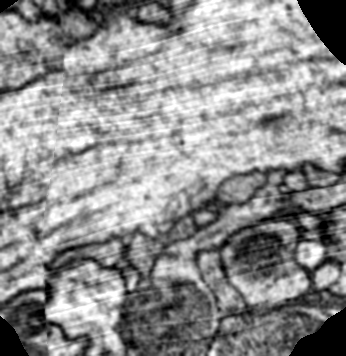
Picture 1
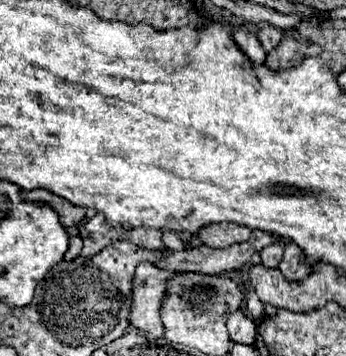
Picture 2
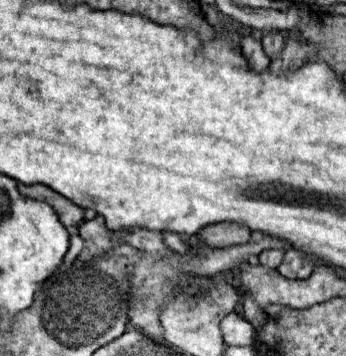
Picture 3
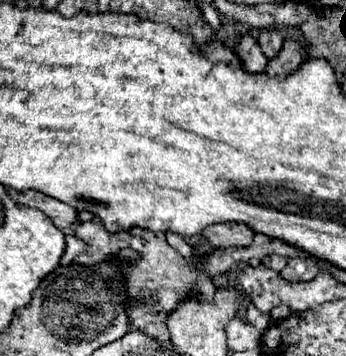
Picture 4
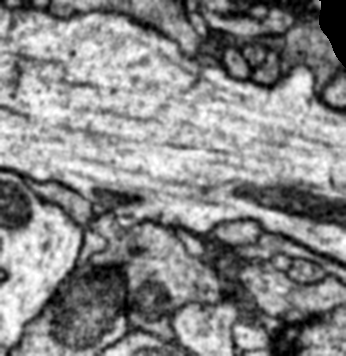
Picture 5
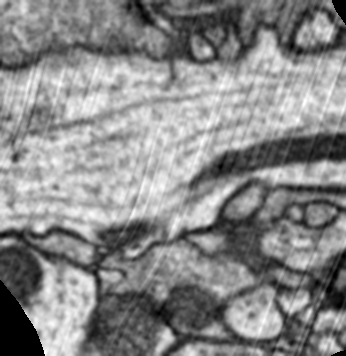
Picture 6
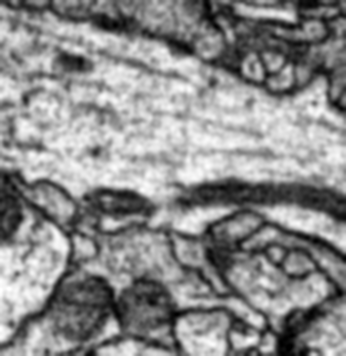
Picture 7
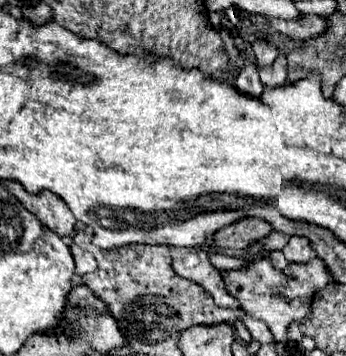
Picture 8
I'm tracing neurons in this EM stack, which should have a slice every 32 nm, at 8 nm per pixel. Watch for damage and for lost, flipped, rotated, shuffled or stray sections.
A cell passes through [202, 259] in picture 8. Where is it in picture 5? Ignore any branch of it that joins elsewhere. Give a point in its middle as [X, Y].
[195, 248]

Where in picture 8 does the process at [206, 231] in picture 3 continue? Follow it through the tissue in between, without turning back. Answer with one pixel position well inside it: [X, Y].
[238, 237]

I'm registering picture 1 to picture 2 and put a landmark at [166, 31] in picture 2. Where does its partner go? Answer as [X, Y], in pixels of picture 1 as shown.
[76, 46]

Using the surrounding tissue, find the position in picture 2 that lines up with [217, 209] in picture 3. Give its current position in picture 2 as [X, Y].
[217, 210]

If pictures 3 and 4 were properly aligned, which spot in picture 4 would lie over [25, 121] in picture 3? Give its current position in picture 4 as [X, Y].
[19, 130]

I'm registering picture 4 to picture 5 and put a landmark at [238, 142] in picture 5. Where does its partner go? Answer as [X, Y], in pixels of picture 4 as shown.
[242, 146]

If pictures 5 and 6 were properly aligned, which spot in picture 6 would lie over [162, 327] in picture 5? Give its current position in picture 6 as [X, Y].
[214, 328]

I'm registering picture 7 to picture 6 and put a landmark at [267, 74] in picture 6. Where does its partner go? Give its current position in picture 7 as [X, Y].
[305, 116]

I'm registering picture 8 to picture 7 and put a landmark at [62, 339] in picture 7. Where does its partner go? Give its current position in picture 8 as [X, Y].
[66, 349]

